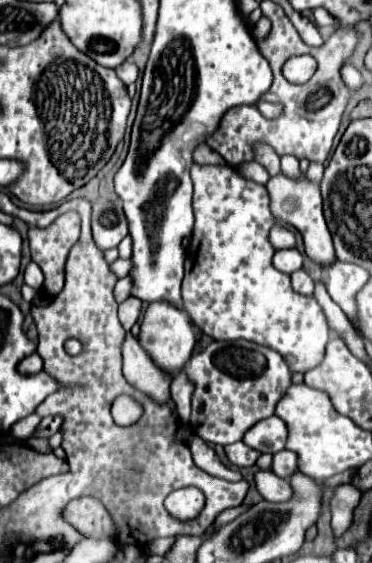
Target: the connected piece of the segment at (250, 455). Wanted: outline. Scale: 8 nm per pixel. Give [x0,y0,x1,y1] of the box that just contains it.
[224,442,260,466]

